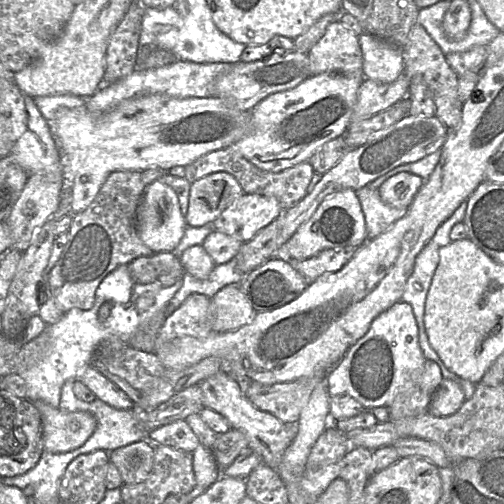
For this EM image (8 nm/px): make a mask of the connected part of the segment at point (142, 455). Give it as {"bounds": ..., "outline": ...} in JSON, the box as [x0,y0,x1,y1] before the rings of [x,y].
{"bounds":[109,441,154,484],"outline":[[[140,441],[109,453],[109,462],[118,469],[124,484],[138,484],[149,477],[154,447],[151,442]]]}

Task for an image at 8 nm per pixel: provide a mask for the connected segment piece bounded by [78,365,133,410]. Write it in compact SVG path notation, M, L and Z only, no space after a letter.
M87 366L78 378L97 399L118 410L132 410L131 400L111 383L101 372Z

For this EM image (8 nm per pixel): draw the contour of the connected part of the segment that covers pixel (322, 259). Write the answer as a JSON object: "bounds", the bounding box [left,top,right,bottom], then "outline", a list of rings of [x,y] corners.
{"bounds":[288,247,358,284],"outline":[[[358,247],[327,249],[306,260],[288,260],[310,284],[321,276],[340,270],[355,254]]]}

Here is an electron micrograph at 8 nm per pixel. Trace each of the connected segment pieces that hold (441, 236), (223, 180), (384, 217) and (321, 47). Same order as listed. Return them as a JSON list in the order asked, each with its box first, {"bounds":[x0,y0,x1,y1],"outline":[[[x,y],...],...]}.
[{"bounds":[401,200,479,400],"outline":[[[465,200],[463,201],[460,206],[455,210],[455,212],[452,214],[452,216],[447,219],[436,231],[432,239],[429,241],[429,243],[424,247],[424,249],[419,253],[415,260],[413,271],[410,275],[410,277],[407,280],[403,295],[401,297],[402,302],[408,303],[411,305],[414,316],[417,322],[418,326],[418,340],[419,340],[419,346],[423,352],[423,355],[426,359],[430,361],[434,361],[441,369],[441,373],[444,379],[453,380],[457,382],[463,389],[466,400],[469,400],[472,398],[472,396],[475,393],[476,386],[479,383],[472,383],[468,380],[464,380],[459,378],[455,373],[451,372],[443,363],[443,361],[440,359],[438,354],[435,352],[435,350],[431,347],[428,335],[425,331],[425,325],[424,325],[424,314],[425,314],[425,304],[426,304],[426,298],[428,295],[428,291],[433,279],[433,276],[435,274],[435,271],[438,267],[439,260],[440,260],[440,250],[447,246],[449,243],[451,243],[450,240],[450,232],[454,225],[458,223],[462,223],[464,221],[465,213],[467,210],[468,202]]]},{"bounds":[186,173,242,225],"outline":[[[214,173],[191,183],[186,225],[211,225],[242,194],[237,180],[227,173]]]},{"bounds":[356,185,406,239],"outline":[[[368,185],[356,191],[365,217],[368,239],[372,239],[385,224],[391,225],[398,221],[406,211],[385,204],[379,190]]]},{"bounds":[308,22,363,76],"outline":[[[341,22],[331,23],[308,53],[312,76],[338,73],[363,76],[363,55],[358,36]]]}]

